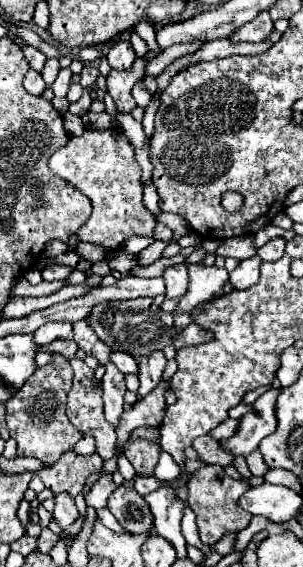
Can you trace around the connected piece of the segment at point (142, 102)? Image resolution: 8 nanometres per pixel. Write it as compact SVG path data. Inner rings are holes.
M139 80L131 91L131 94L136 101L137 106L141 108L147 107L151 102L151 94L142 86L142 80Z

